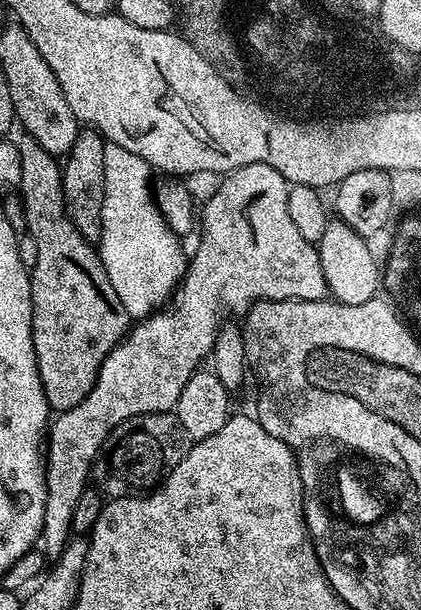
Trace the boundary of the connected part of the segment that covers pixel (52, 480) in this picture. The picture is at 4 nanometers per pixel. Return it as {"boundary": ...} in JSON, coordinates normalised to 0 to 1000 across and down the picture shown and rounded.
{"boundary":[[[587,269],[570,272],[563,279],[546,279],[542,285],[523,293],[525,298],[515,305],[515,313],[499,321],[487,331],[487,339],[473,344],[473,377],[477,370],[477,392],[468,397],[468,411],[454,416],[447,425],[439,449],[430,454],[430,461],[420,466],[420,474],[406,484],[406,493],[390,505],[375,505],[363,510],[349,521],[333,523],[299,548],[292,559],[245,590],[245,597],[230,611],[216,643],[207,643],[207,649],[197,649],[197,656],[188,656],[188,662],[178,662],[178,669],[143,674],[119,690],[112,707],[112,730],[105,733],[107,746],[107,825],[102,826],[102,866],[97,867],[97,880],[93,884],[95,900],[107,900],[109,916],[124,918],[138,915],[150,905],[150,898],[162,892],[173,872],[171,848],[178,841],[178,826],[188,821],[188,813],[197,811],[204,798],[214,795],[216,779],[226,769],[221,756],[235,751],[240,744],[240,731],[254,721],[257,711],[276,697],[292,693],[292,689],[306,689],[333,679],[349,677],[397,677],[418,667],[425,649],[435,643],[435,636],[444,630],[444,623],[454,623],[454,616],[466,613],[477,593],[499,585],[506,579],[506,551],[515,546],[525,508],[546,508],[549,513],[563,515],[553,518],[580,516],[610,495],[651,495],[653,492],[713,492],[715,495],[758,495],[765,493],[784,480],[777,464],[772,464],[767,443],[760,439],[758,413],[746,398],[720,393],[720,387],[701,374],[701,366],[691,361],[691,354],[682,354],[682,321],[686,320],[689,303],[679,295],[634,269]]]}

